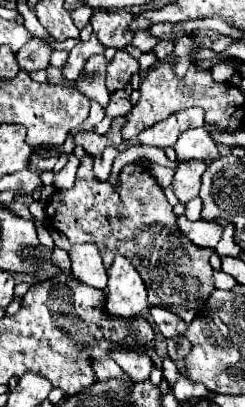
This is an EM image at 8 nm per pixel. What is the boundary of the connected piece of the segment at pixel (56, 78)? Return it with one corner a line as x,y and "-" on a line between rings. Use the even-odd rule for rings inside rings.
50,67
46,68
48,80
55,85
61,85
64,87
76,88
75,81
65,82
62,77
62,72
60,69
50,69

